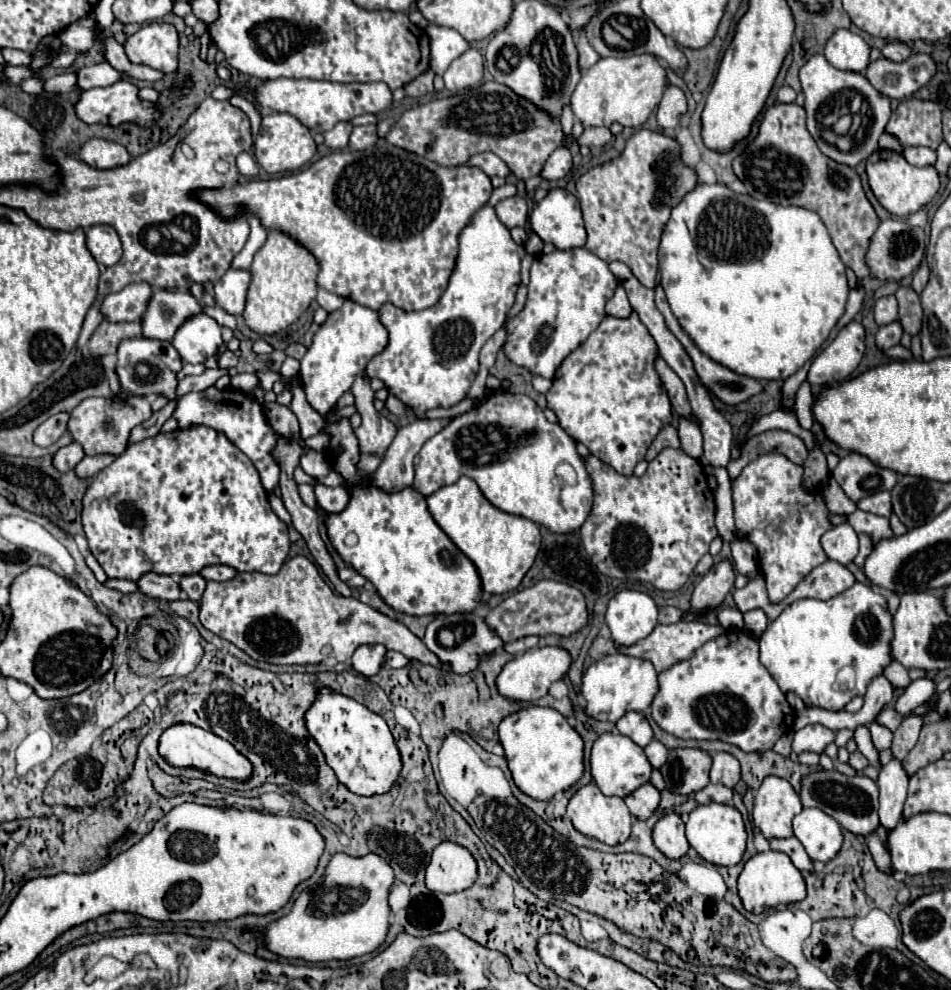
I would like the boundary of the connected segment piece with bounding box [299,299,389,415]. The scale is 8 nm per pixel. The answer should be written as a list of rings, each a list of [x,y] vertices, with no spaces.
[[[345,299],[343,307],[329,313],[325,323],[313,335],[311,347],[301,359],[301,387],[307,393],[307,401],[321,415],[329,413],[337,399],[351,389],[357,373],[365,371],[365,365],[385,349],[389,343],[389,333],[381,325],[379,311]]]

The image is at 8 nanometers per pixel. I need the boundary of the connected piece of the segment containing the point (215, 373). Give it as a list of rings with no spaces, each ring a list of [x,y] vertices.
[[[207,369],[203,375],[189,375],[189,377],[183,377],[179,381],[179,389],[177,389],[177,395],[185,395],[189,391],[203,391],[211,385],[215,385],[215,381],[219,377],[223,377],[225,371],[223,369]]]

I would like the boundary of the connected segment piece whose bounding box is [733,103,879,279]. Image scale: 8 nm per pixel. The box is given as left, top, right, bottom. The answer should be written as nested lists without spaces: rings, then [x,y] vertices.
[[[775,103],[769,107],[763,113],[759,135],[745,149],[745,153],[733,161],[733,171],[755,199],[815,211],[825,223],[841,261],[855,271],[857,279],[869,275],[869,267],[865,265],[865,249],[869,249],[879,217],[865,197],[861,177],[851,167],[835,163],[819,151],[805,127],[803,107],[795,103]]]

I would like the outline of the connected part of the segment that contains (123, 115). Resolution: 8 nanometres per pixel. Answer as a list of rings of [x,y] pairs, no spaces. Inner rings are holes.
[[[117,81],[105,89],[89,89],[81,93],[75,105],[77,117],[85,123],[119,125],[133,121],[141,127],[155,123],[159,109],[147,101],[137,99],[137,87],[127,81]]]

